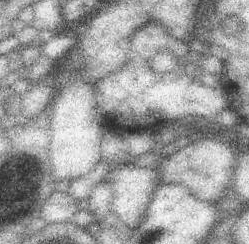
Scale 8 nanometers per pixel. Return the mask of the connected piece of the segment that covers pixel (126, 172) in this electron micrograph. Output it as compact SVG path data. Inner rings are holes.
M123 164L111 170L107 180L113 188L113 212L125 224L137 228L155 192L157 172L133 164Z

